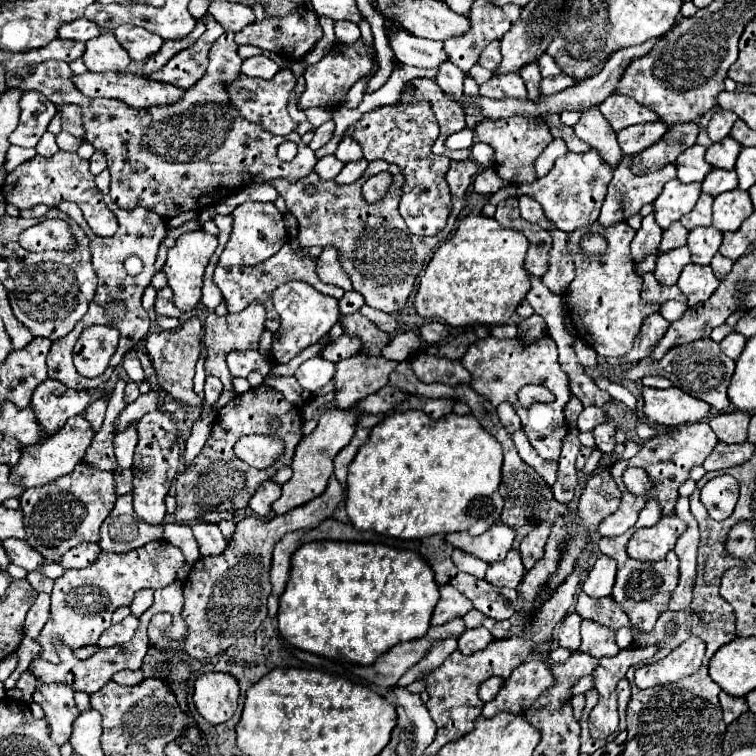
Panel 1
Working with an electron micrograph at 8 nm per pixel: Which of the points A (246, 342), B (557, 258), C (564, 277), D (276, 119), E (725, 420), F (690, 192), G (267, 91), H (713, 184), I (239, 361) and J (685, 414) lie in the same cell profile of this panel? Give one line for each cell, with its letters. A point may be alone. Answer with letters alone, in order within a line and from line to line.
A
B C
D G
E
F
H
I
J

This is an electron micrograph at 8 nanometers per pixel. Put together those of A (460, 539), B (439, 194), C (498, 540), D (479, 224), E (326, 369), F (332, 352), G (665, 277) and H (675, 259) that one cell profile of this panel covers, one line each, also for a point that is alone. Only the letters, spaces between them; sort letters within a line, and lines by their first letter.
A C
B
D
E
F
G H

